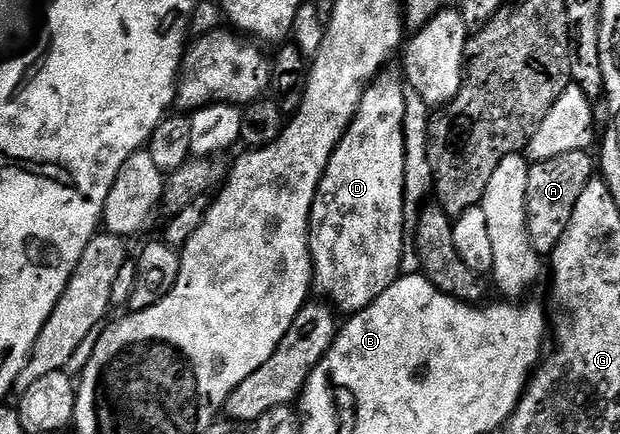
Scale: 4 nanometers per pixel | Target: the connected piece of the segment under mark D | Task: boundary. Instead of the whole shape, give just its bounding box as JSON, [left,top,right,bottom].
[311,69,409,313]

